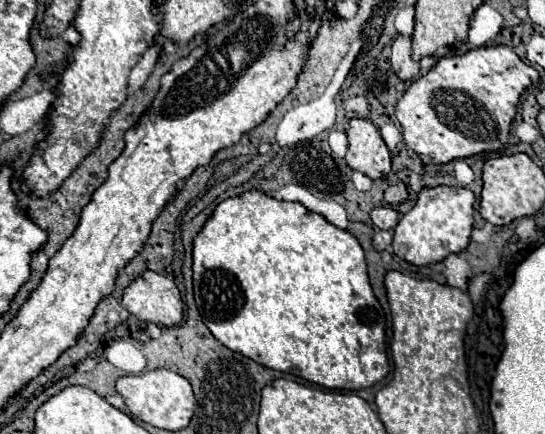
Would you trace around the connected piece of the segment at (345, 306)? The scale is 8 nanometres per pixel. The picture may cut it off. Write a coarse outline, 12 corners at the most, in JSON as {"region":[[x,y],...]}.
{"region":[[249,190],[193,240],[227,348],[331,390],[389,374],[357,238]]}

